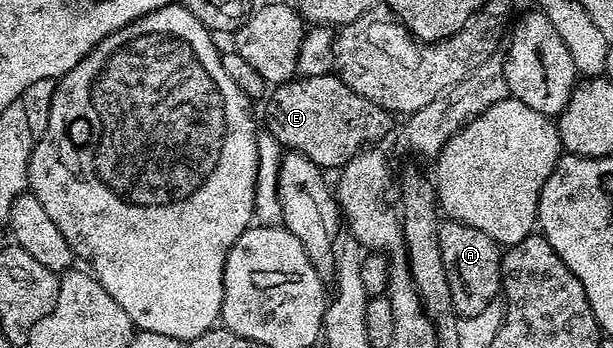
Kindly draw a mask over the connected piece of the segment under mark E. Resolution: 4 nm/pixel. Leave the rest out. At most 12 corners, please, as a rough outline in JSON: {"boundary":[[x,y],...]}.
{"boundary":[[336,73],[282,82],[265,122],[286,151],[336,171],[389,111]]}

